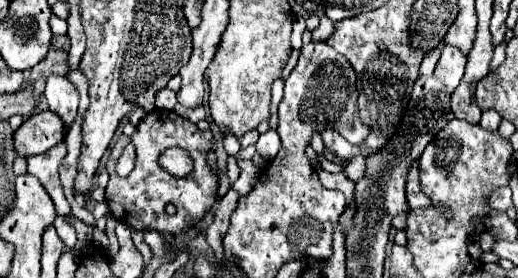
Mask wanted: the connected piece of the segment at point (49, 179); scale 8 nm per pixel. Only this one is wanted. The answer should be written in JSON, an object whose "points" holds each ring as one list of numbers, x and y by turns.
{"points":[[59,142,57,146,51,148,51,154,37,154,35,158,27,158,29,174,39,178,39,182,43,184,43,188,47,190,47,194,51,196,51,200,55,204,55,214,57,216,72,215,69,202,63,194,59,172,57,172,65,154,67,154,65,142]]}

